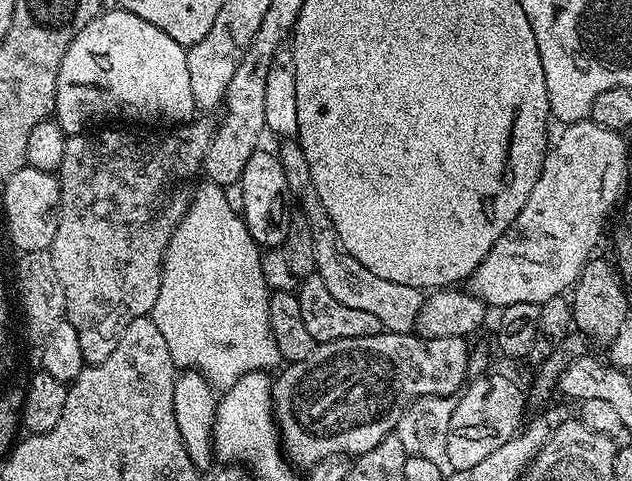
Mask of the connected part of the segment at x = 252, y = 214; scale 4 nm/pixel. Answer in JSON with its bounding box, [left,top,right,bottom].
[239,150,291,250]

